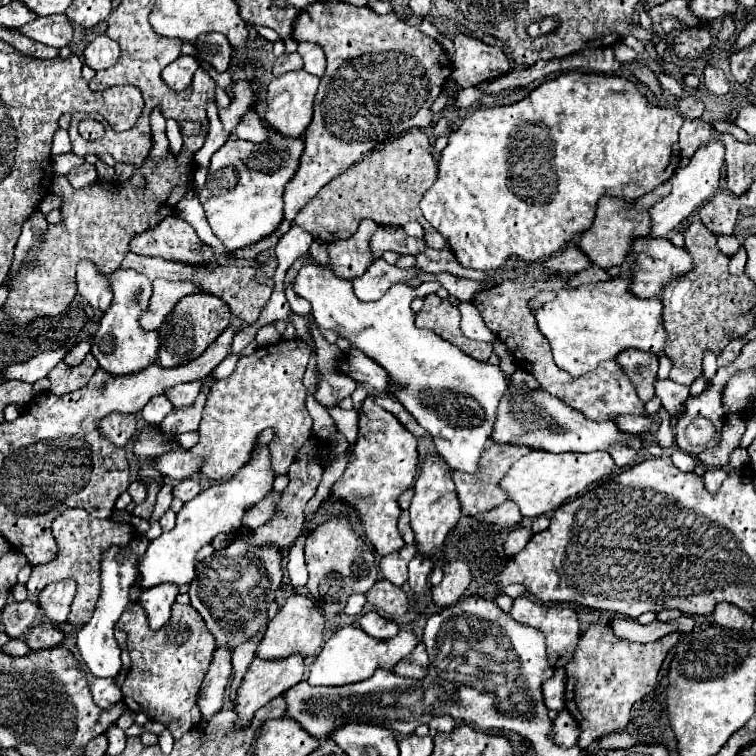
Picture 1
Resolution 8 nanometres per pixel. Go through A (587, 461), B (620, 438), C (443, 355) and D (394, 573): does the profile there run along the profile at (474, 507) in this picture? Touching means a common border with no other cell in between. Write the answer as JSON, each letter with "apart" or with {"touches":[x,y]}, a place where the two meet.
{"A":{"touches":[505,475]},"B":{"touches":[512,442]},"C":{"touches":[478,462]},"D":"apart"}

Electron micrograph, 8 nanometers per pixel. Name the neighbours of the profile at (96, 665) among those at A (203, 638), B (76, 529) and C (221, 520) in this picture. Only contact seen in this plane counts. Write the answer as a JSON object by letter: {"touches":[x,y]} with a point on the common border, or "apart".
{"A":{"touches":[122,612]},"B":{"touches":[100,576]},"C":{"touches":[142,555]}}

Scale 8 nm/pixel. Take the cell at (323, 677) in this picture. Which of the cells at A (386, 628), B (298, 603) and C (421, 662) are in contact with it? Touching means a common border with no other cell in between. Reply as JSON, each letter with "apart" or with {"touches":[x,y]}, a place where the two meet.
{"A":{"touches":[374,636]},"B":{"touches":[319,649]},"C":{"touches":[406,656]}}

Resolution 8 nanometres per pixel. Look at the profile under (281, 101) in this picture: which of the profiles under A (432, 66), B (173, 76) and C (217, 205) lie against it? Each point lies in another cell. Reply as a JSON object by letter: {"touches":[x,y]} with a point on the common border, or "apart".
{"A":{"touches":[312,106]},"B":"apart","C":{"touches":[280,133]}}

